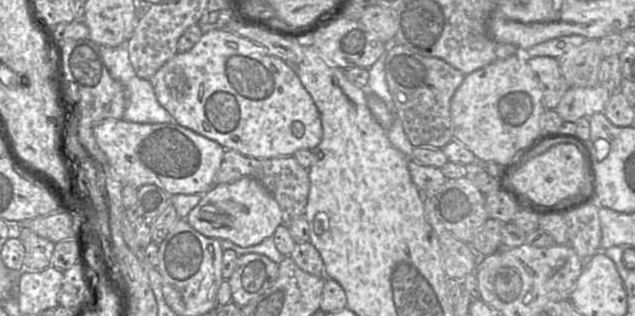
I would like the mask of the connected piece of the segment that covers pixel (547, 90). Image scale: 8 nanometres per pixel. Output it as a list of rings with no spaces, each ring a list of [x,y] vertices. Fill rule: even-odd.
[[[539,56],[526,59],[540,85],[545,109],[554,110],[570,88],[561,72],[557,58]]]

